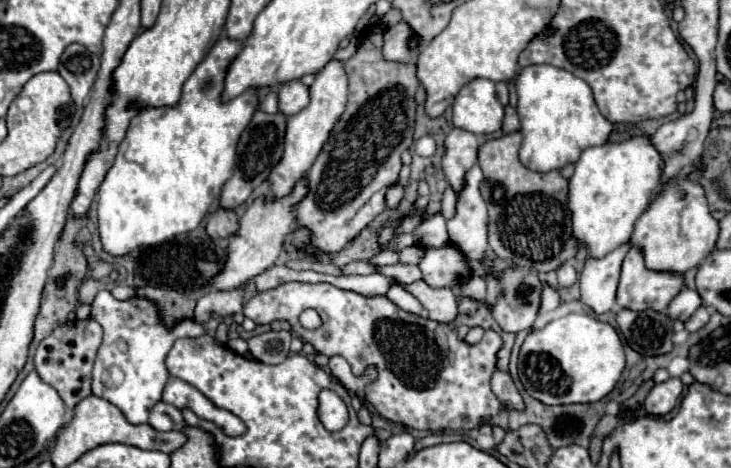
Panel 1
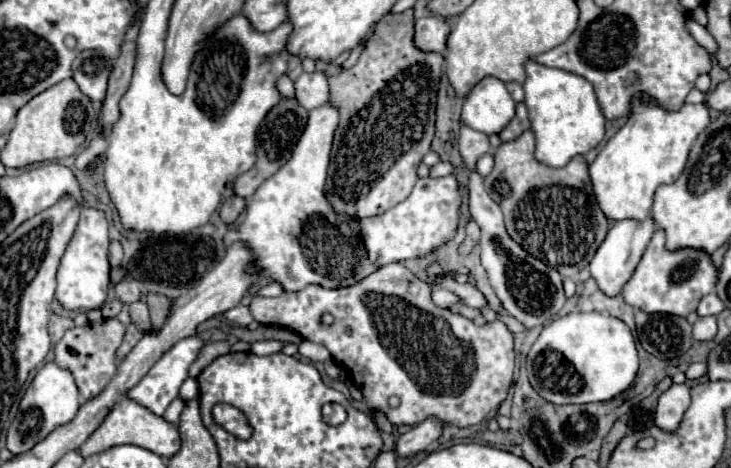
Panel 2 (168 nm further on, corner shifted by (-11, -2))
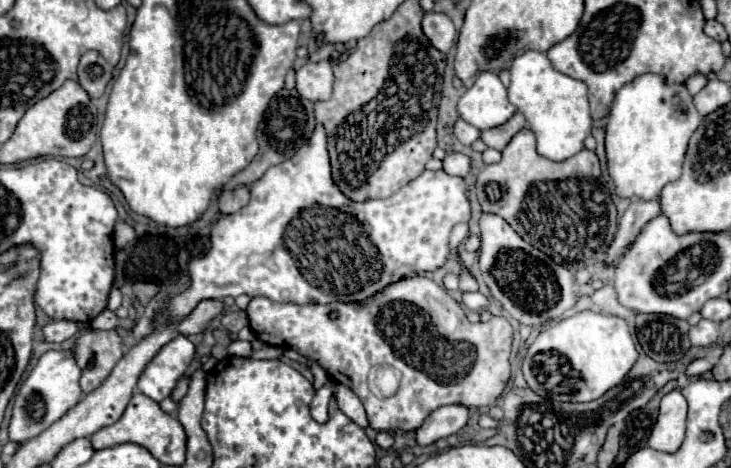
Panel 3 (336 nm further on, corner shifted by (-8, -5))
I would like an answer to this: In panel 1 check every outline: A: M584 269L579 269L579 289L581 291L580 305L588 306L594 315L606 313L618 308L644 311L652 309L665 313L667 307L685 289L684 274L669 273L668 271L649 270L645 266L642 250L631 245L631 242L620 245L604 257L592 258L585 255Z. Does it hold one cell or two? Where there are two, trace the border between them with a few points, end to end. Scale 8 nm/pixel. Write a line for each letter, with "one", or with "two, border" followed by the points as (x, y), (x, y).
A: two, border (632, 245), (620, 263), (620, 274), (615, 294), (617, 306)

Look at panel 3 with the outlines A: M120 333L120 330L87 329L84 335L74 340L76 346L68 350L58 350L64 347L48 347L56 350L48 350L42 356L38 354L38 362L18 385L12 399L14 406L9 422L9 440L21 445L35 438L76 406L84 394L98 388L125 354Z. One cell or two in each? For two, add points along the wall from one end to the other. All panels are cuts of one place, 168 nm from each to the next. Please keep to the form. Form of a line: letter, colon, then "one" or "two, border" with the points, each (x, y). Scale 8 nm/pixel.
A: two, border (72, 347), (75, 360), (81, 369), (79, 386), (84, 393)

